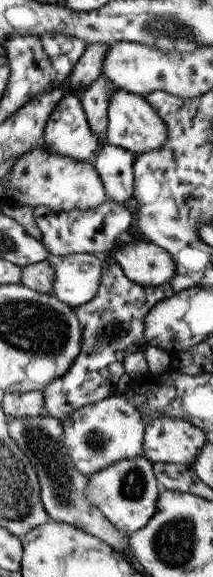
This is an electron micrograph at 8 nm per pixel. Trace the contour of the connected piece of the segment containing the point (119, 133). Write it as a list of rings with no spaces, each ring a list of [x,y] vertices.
[[[115,89],[107,102],[106,133],[103,143],[117,145],[134,154],[153,151],[166,141],[165,123],[142,96]]]

